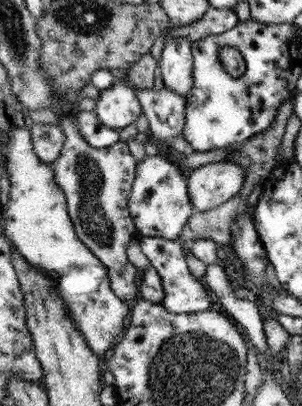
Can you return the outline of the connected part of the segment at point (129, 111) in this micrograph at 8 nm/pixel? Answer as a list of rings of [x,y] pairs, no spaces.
[[[121,73],[119,77],[123,82],[100,91],[93,110],[103,127],[114,130],[134,125],[143,112],[128,74]]]

